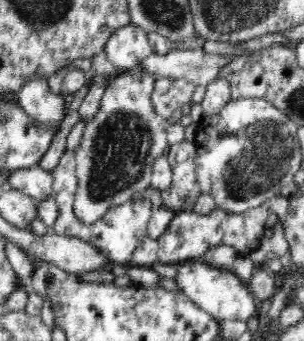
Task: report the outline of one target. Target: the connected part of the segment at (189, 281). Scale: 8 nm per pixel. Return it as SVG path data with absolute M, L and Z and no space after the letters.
M201 260L187 261L177 264L176 284L179 291L187 295L191 301L195 302L203 311L211 314L219 322L225 320L241 320L247 322L255 315L261 315L255 311L251 291L247 284L241 282L235 273L221 271Z

